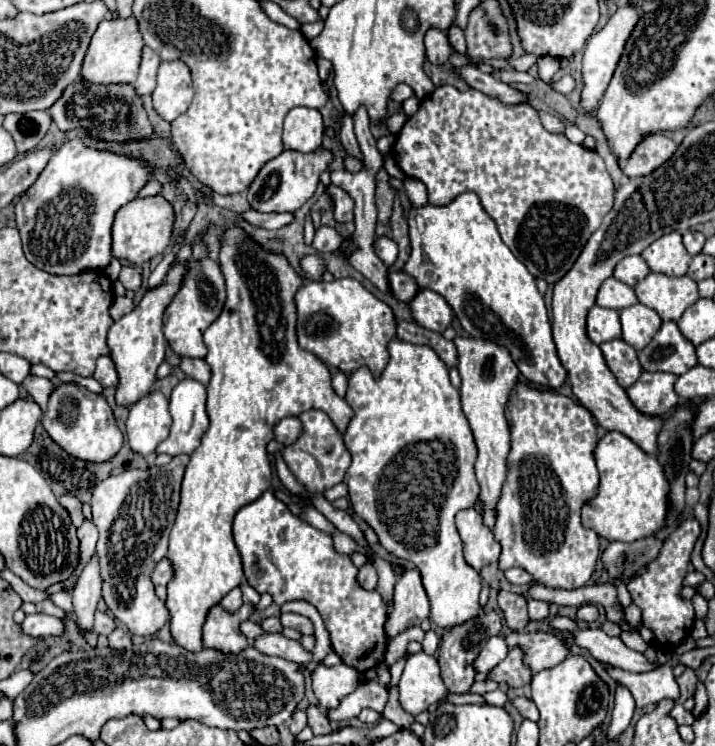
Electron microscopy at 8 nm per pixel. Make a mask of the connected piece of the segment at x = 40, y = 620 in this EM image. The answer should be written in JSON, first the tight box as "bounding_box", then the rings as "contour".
{"bounding_box":[20,613,64,637],"contour":[[[34,613],[26,615],[26,619],[20,623],[20,631],[30,637],[44,637],[44,635],[62,635],[64,623],[58,617]]]}

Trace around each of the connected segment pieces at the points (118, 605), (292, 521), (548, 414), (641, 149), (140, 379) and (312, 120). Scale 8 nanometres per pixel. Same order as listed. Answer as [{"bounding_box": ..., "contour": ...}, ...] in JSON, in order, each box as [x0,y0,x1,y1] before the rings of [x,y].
[{"bounding_box":[92,455,188,637],"contour":[[[178,455],[164,467],[128,469],[120,475],[110,475],[92,491],[94,525],[100,531],[96,553],[102,563],[102,597],[114,617],[122,621],[132,635],[150,637],[158,633],[170,617],[164,601],[154,593],[150,571],[166,557],[186,463],[188,455]]]},{"bounding_box":[234,491,388,673],"contour":[[[266,491],[260,499],[242,507],[236,513],[234,541],[242,555],[244,577],[248,585],[254,587],[258,593],[270,593],[276,605],[282,605],[286,601],[308,601],[310,605],[314,605],[322,615],[324,627],[330,633],[330,645],[344,665],[354,667],[360,673],[366,673],[368,669],[374,669],[384,661],[384,653],[386,653],[384,623],[388,619],[384,601],[378,591],[368,591],[358,583],[356,579],[358,569],[354,567],[348,555],[342,555],[334,549],[332,537],[328,533],[318,531],[310,527],[306,521],[302,521],[300,517],[292,515],[290,509],[282,501],[278,501],[272,491]]]},{"bounding_box":[455,383,600,589],"contour":[[[522,383],[516,385],[512,401],[506,405],[506,419],[512,433],[512,449],[508,455],[508,479],[504,483],[502,499],[498,501],[494,535],[488,527],[482,527],[482,517],[476,507],[459,511],[455,523],[464,543],[464,559],[476,571],[488,563],[498,561],[502,571],[510,567],[526,569],[534,581],[544,587],[578,589],[592,577],[600,557],[600,537],[580,523],[582,507],[598,493],[598,469],[594,461],[594,449],[598,443],[596,423],[592,421],[592,415],[572,399],[552,391],[538,391]]]},{"bounding_box":[622,135,676,177],"contour":[[[650,135],[650,139],[644,139],[636,147],[634,155],[626,161],[626,167],[622,167],[622,173],[626,173],[628,177],[650,175],[654,169],[666,163],[674,151],[676,143],[672,139],[668,139],[666,135]]]},{"bounding_box":[108,263,188,405],"contour":[[[176,263],[168,269],[166,279],[162,281],[162,285],[154,287],[154,289],[146,289],[142,301],[122,319],[118,319],[110,331],[108,331],[108,347],[110,347],[110,357],[116,363],[118,369],[118,391],[116,391],[116,401],[120,405],[132,405],[138,399],[142,399],[142,395],[148,395],[152,385],[154,385],[154,375],[158,365],[164,361],[164,351],[166,351],[166,339],[162,333],[162,315],[164,309],[170,305],[172,297],[180,291],[182,281],[188,273],[188,263]]]},{"bounding_box":[282,107,324,153],"contour":[[[294,107],[284,119],[284,135],[282,135],[284,149],[314,153],[322,143],[322,135],[324,123],[322,115],[316,109]]]}]

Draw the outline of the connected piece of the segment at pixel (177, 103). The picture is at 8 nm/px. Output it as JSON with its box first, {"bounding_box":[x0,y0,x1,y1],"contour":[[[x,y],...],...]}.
{"bounding_box":[152,61,192,121],"contour":[[[162,61],[158,67],[158,85],[152,93],[154,109],[166,119],[174,121],[192,103],[192,77],[184,61]]]}

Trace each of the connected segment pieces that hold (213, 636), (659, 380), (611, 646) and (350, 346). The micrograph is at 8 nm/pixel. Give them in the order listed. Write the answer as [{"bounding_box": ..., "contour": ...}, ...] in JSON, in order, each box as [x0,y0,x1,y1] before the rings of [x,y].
[{"bounding_box":[204,595,272,653],"contour":[[[262,595],[260,603],[254,605],[254,609],[238,609],[238,613],[230,615],[222,611],[220,605],[212,607],[208,613],[208,619],[204,623],[204,647],[216,649],[220,653],[240,653],[250,643],[240,631],[240,623],[250,617],[250,611],[264,609],[272,603],[268,595]]]},{"bounding_box":[626,371,680,415],"contour":[[[642,371],[638,381],[626,389],[628,397],[646,415],[666,415],[672,411],[680,397],[674,391],[676,375],[672,373],[650,373]]]},{"bounding_box":[544,615,656,673],"contour":[[[560,615],[546,617],[544,621],[556,633],[566,633],[566,631],[572,633],[576,645],[586,649],[594,659],[598,659],[604,665],[620,667],[620,669],[626,669],[626,671],[632,671],[632,673],[652,671],[656,667],[656,665],[650,665],[642,653],[632,651],[630,647],[626,647],[622,643],[622,639],[610,637],[602,629],[580,627],[578,621],[570,619],[570,617],[560,617]]]},{"bounding_box":[294,279,394,377],"contour":[[[336,279],[332,283],[312,281],[302,285],[294,295],[298,323],[298,345],[314,353],[320,361],[352,373],[360,367],[370,367],[378,377],[388,363],[388,341],[394,339],[392,309],[364,289],[356,279]]]}]

